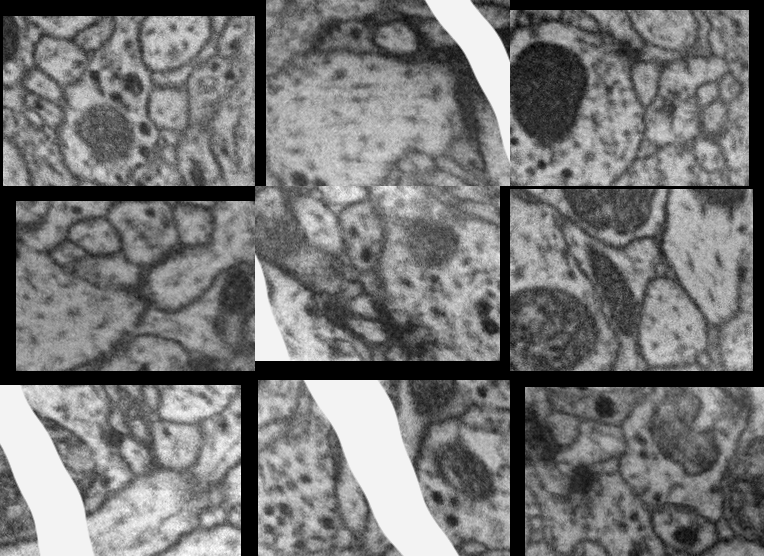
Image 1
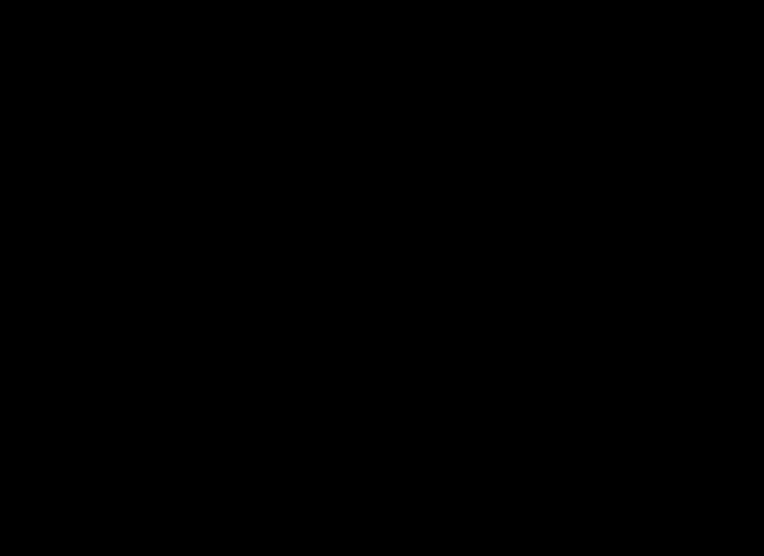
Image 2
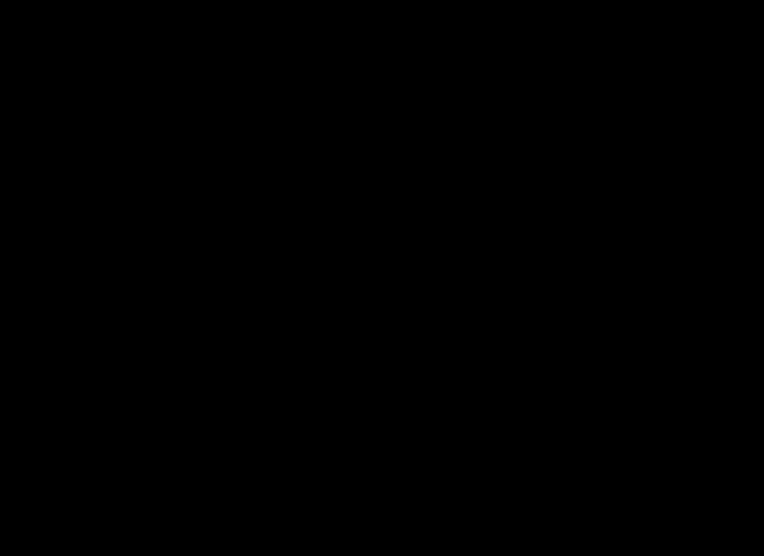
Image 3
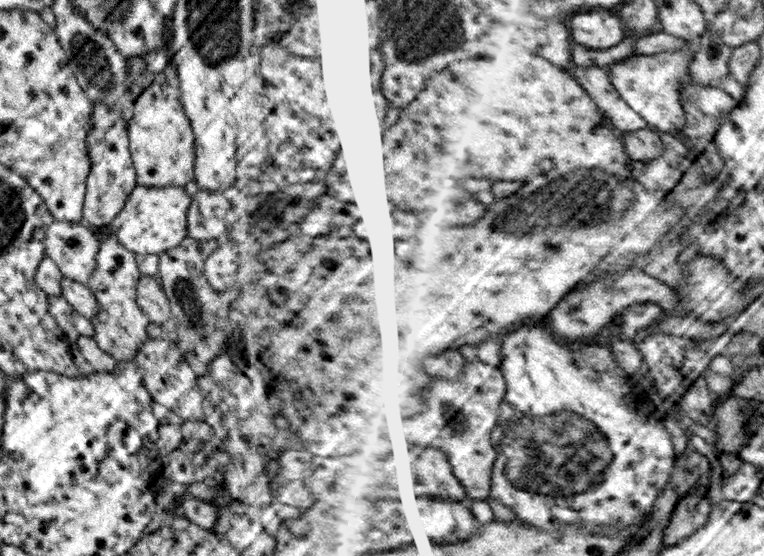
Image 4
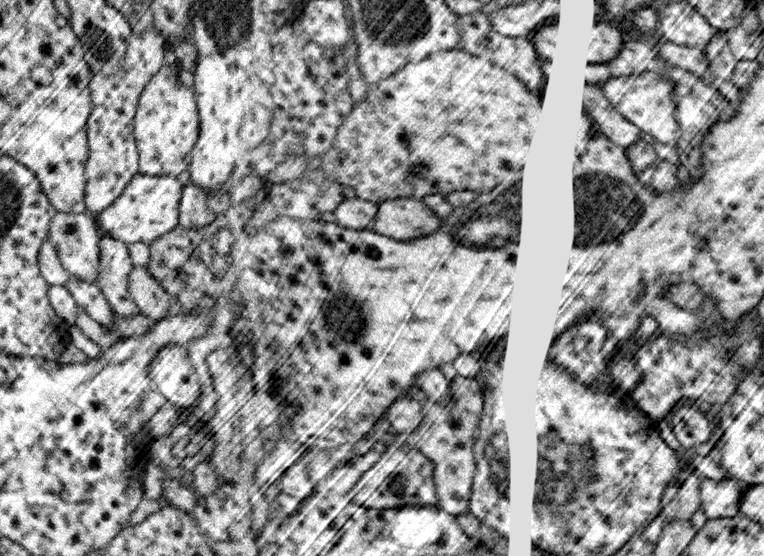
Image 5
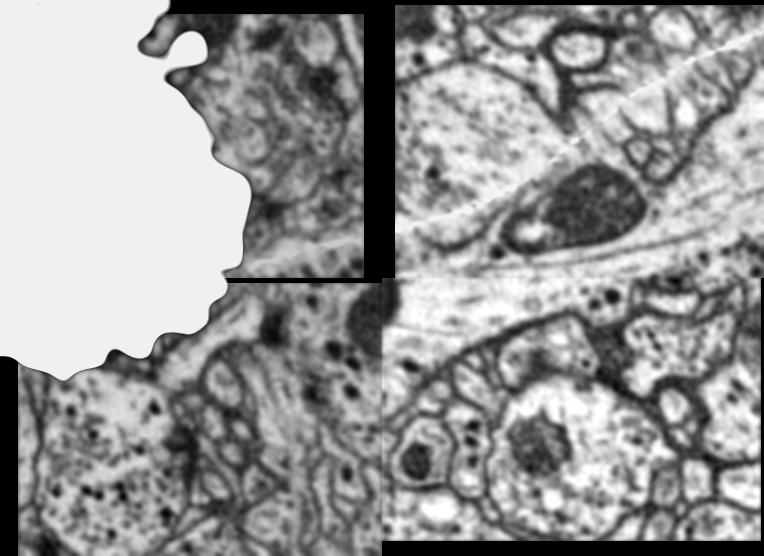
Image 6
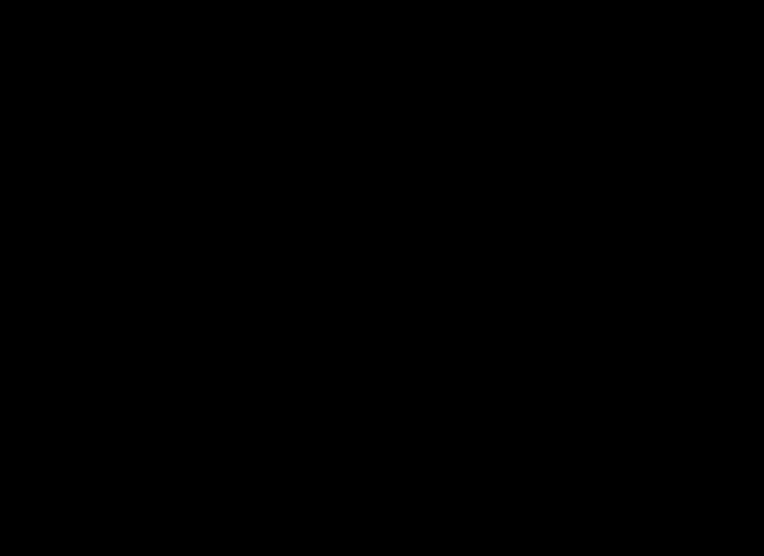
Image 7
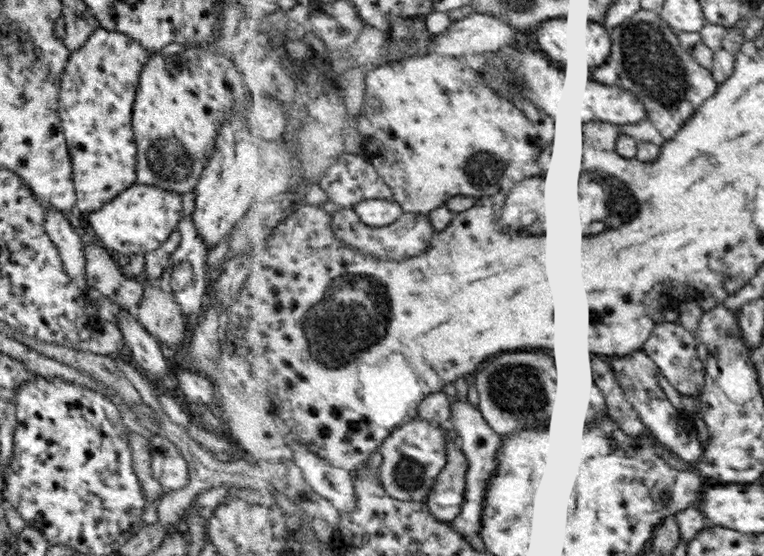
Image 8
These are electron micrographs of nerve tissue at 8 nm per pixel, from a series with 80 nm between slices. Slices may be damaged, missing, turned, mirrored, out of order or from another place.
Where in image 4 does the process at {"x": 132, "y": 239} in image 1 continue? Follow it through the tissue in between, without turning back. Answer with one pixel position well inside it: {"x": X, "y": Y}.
{"x": 642, "y": 16}

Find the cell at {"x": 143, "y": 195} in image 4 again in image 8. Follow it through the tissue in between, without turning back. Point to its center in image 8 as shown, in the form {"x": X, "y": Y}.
{"x": 139, "y": 219}

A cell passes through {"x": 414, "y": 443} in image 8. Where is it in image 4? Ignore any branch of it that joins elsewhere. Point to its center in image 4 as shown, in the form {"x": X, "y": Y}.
{"x": 423, "y": 472}

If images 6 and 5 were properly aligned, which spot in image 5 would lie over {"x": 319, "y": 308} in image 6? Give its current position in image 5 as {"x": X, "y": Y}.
{"x": 280, "y": 306}

